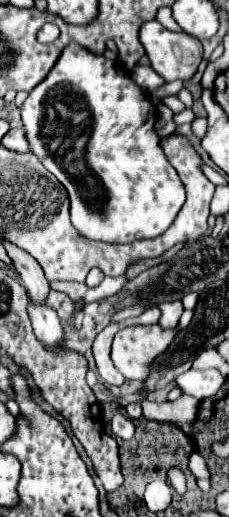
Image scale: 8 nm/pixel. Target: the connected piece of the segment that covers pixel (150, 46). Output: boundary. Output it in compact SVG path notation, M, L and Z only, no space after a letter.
M158 21L144 23L140 29L140 41L146 49L152 69L170 81L188 81L196 75L202 61L202 43L186 33L172 33Z

